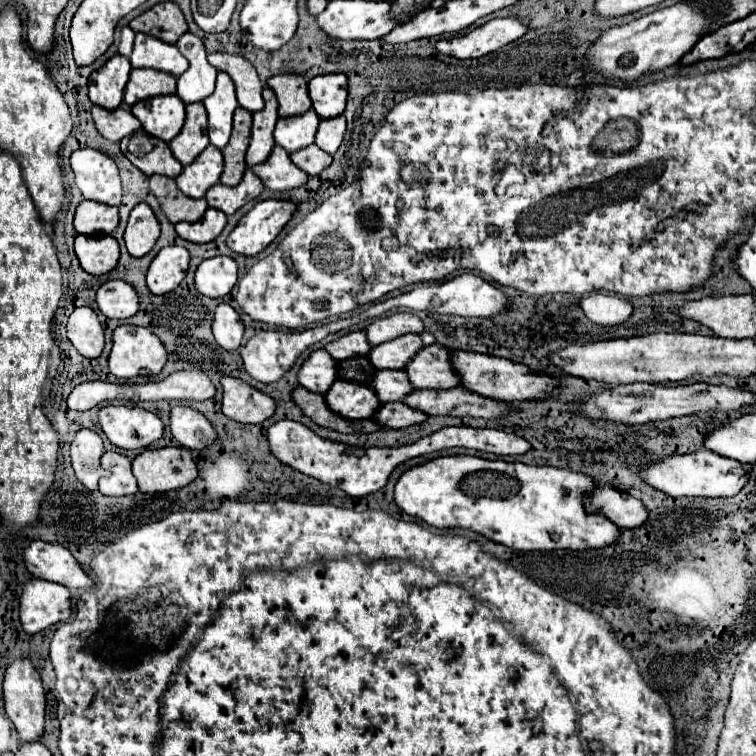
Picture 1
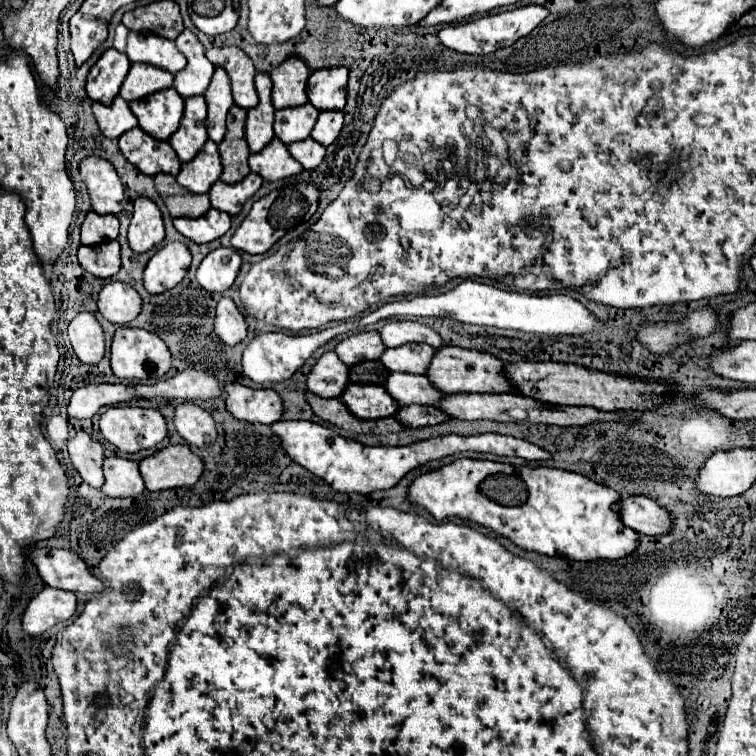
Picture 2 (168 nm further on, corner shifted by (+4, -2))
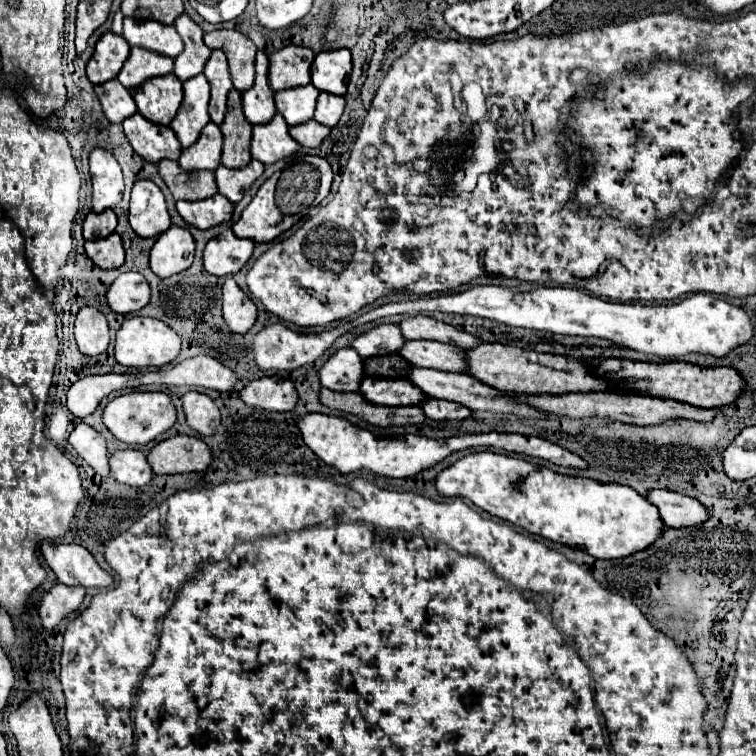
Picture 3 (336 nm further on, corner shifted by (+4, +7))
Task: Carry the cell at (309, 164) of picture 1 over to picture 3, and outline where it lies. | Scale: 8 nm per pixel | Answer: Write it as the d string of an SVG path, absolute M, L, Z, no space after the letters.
M314 119L290 127L290 135L292 135L302 147L310 147L310 149L318 147L328 133L330 133L330 129L328 129L326 125L322 125L322 123L318 123L318 121L314 121Z

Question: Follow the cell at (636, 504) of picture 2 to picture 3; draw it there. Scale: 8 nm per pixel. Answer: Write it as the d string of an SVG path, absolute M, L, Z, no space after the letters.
M654 489L648 493L648 501L658 507L666 527L700 525L710 517L710 511L698 499L682 495L682 493Z

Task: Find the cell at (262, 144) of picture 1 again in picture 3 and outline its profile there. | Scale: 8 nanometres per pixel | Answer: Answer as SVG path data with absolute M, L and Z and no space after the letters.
M262 51L256 53L256 83L250 91L242 93L242 107L252 125L266 123L276 113L274 91L268 85L268 55Z

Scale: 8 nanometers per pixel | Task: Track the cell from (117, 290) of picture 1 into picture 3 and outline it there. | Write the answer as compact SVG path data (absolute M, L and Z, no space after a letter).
M120 273L118 279L110 285L106 293L108 305L116 313L134 313L148 305L150 301L150 285L138 273Z

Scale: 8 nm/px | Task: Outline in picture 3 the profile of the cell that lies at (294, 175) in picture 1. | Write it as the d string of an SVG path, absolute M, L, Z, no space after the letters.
M274 115L264 125L254 125L252 135L252 157L260 163L276 163L300 149L298 141L294 141L288 133L288 125L282 115Z

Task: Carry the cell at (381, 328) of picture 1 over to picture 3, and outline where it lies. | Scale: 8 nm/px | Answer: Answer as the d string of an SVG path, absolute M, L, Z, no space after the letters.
M410 317L404 319L400 323L402 335L410 341L410 339L428 339L428 341L440 341L440 343L448 343L448 345L456 345L462 349L474 349L478 343L482 343L478 337L456 329L452 325L446 325L442 321L436 321L432 317Z

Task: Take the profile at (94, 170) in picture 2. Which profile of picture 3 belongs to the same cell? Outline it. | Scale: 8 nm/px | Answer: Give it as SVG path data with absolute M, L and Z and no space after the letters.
M94 149L90 153L90 177L92 177L92 211L102 213L114 207L122 199L124 183L118 161L106 149Z

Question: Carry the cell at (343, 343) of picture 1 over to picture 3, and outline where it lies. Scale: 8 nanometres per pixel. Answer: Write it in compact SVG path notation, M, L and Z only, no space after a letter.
M380 325L370 329L368 333L362 333L354 339L352 347L360 353L360 357L376 357L376 355L388 355L402 349L406 339L400 333L398 325Z

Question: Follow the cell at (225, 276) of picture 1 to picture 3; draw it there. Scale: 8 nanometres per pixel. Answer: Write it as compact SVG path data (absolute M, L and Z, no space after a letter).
M226 229L224 233L208 241L204 249L204 267L210 275L216 277L234 275L246 265L252 255L252 249L252 239L240 239L232 233L232 229Z

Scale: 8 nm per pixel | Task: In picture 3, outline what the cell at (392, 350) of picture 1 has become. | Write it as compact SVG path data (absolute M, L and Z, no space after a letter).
M408 341L400 355L414 367L430 367L438 371L470 373L466 365L466 351L438 341Z

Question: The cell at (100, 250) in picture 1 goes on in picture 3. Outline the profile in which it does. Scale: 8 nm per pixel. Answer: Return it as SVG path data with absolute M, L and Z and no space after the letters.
M112 233L104 239L86 241L86 255L100 269L118 269L124 263L124 247L118 233Z

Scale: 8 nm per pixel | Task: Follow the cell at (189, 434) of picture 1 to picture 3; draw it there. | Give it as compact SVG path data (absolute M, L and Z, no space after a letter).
M188 391L182 401L188 425L200 435L214 435L220 425L220 409L216 407L216 403L208 395L198 391Z

